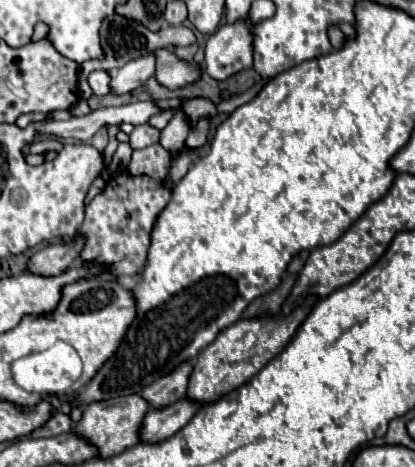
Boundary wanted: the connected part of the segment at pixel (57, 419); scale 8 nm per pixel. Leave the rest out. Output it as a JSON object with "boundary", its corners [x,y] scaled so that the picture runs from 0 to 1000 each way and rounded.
{"boundary":[[[133,878],[123,887],[123,895],[89,921],[80,921],[70,934],[80,938],[113,938],[113,934],[137,934],[137,929],[152,929],[152,925],[166,925],[171,921],[171,895],[166,887],[152,887],[142,878]]]}

